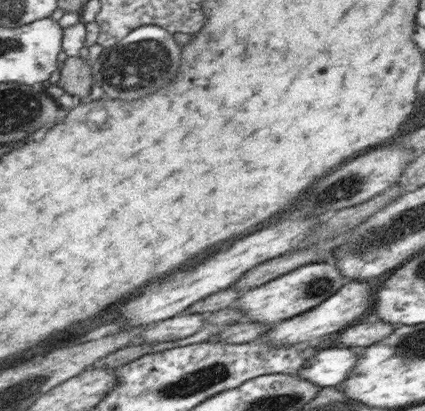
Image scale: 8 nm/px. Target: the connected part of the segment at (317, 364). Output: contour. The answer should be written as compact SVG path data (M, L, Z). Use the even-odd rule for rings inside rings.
M339 347L323 349L311 356L297 375L324 387L343 384L362 354L362 347Z

